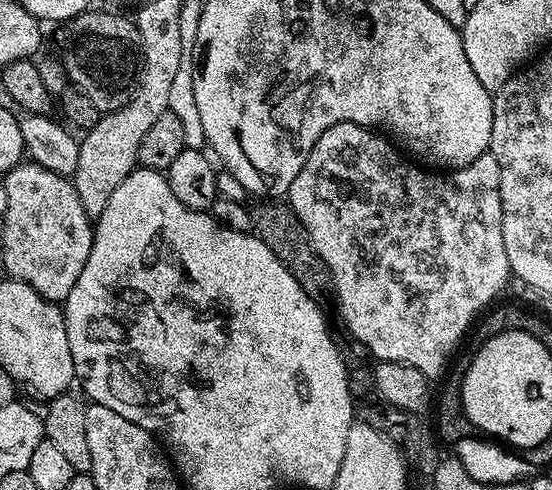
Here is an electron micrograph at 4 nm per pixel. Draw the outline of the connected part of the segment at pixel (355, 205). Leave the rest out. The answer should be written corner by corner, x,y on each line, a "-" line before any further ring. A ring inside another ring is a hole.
341,122
337,126
329,126
329,130
325,130
325,134
317,138
313,150
309,150
309,158
305,158
305,166
301,166
297,178
293,178
293,186
289,186
286,199
297,214
301,226
305,226
315,253
323,259
325,266
329,266
333,274
335,300
339,304
340,314
343,315
342,327
351,339
356,345
364,349
367,347
376,356
376,361
401,362
405,366
421,370
421,374
429,378
435,378
442,374
447,359
462,342
467,327
475,320
475,315
477,320
484,309
500,299
499,295
504,295
507,282
512,277
509,258
505,258
505,238
501,238
501,169
497,167
497,158
493,158
490,150
483,152
481,158
469,162
469,166
447,171
428,170
410,159
402,160
398,151
400,149
386,135
362,128
359,124

